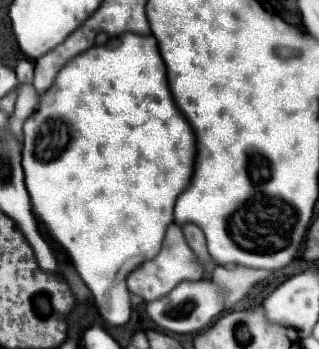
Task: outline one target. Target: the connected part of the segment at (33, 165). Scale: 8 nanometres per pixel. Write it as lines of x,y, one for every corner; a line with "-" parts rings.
124,34
122,44
118,44
118,48
92,46
90,50
74,56
58,72
52,88
46,90
44,94
38,94
38,104
36,104
38,108
24,122
22,168
24,168
24,184
26,184
26,190
30,194
32,212
36,216
36,220
44,226
50,240
54,240
68,254
68,258
74,264
76,272
80,274
84,284
90,288
90,292
96,300
98,314
102,316
104,323
109,326
124,326
130,320
130,312
132,312
130,292
128,292
126,282
124,282
126,272
122,272
122,268
128,262
134,262
134,260
136,262
138,260
150,260
152,256
156,256
156,252
160,252
160,244
162,244
166,226
174,222
174,202
176,202
178,194
186,188
186,184
192,176
192,168
194,168
194,156
196,156
194,132
192,132
190,124
186,122
186,118
180,114
180,110
176,108
176,104
172,100
164,70
166,70
166,66
164,66
164,60
162,60
160,52
158,52
156,38
152,34

